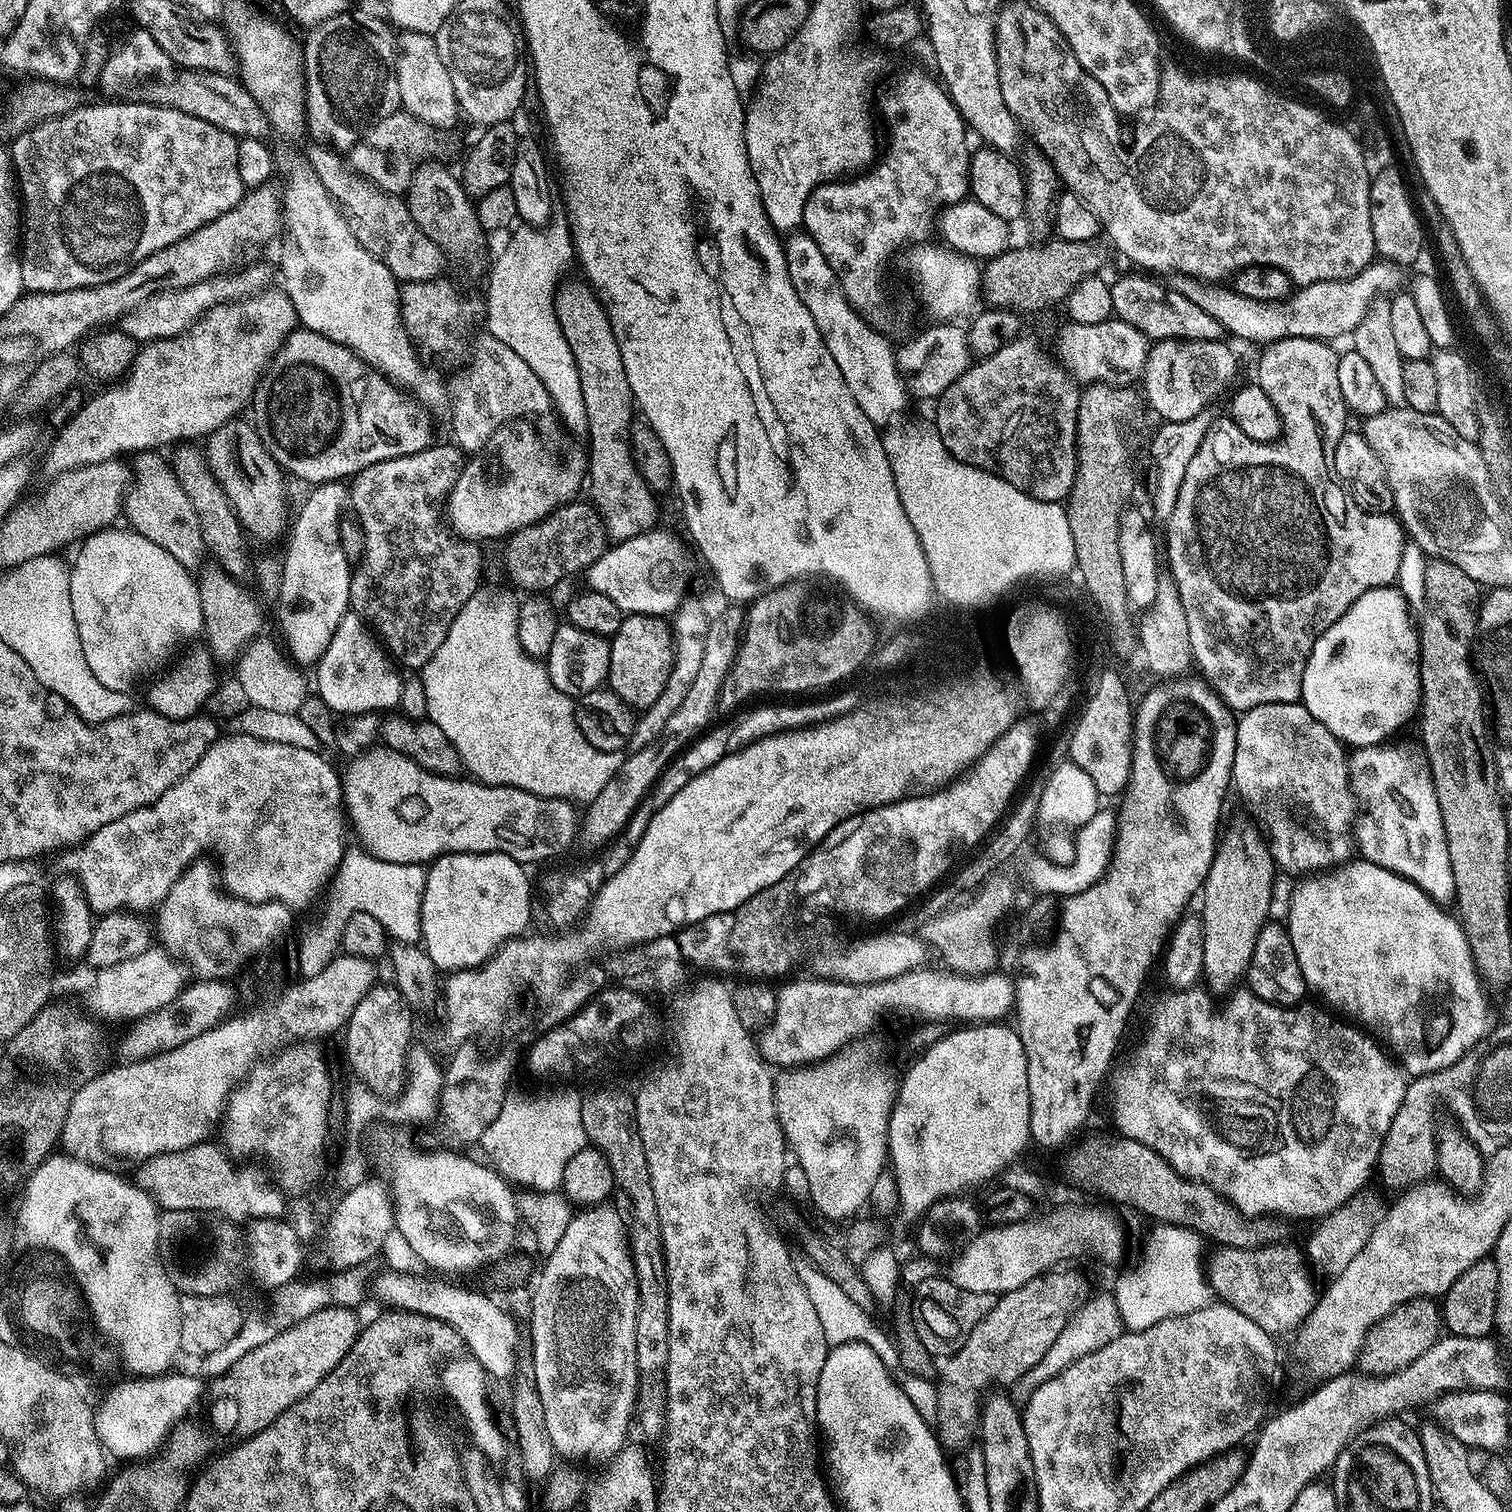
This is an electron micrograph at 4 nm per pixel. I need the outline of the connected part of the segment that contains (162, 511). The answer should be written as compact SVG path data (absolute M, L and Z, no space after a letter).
M144 454L139 457L140 466L134 474L134 487L129 491L123 513L130 523L131 531L150 538L162 546L169 554L174 554L182 566L190 570L197 570L204 564L206 549L202 540L201 527L198 522L198 515L195 514L194 506L186 491L178 482L173 469L166 463L160 454Z

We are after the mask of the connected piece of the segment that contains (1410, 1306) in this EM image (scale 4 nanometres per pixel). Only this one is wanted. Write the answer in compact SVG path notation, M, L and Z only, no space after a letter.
M1420 1296L1417 1300L1398 1306L1386 1318L1368 1332L1364 1342L1363 1355L1368 1356L1367 1371L1374 1376L1389 1376L1414 1362L1414 1358L1422 1358L1426 1350L1434 1346L1442 1335L1442 1308L1435 1299Z

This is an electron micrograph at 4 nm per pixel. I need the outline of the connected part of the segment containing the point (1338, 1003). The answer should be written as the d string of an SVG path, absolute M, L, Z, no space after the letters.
M1363 858L1357 860L1357 864L1352 862L1329 871L1327 874L1320 874L1301 881L1300 883L1302 884L1292 896L1292 905L1288 908L1286 927L1290 938L1294 942L1294 954L1298 954L1298 966L1302 966L1302 978L1308 983L1309 989L1313 993L1317 992L1325 1000L1323 1003L1329 1009L1335 1010L1340 1014L1348 1011L1349 1014L1347 1013L1347 1015L1357 1025L1367 1026L1369 1029L1377 1028L1384 1035L1387 1047L1392 1049L1396 1045L1396 1028L1402 1034L1402 1002L1420 1002L1420 998L1426 998L1432 992L1438 992L1438 990L1446 990L1448 992L1450 988L1452 990L1454 988L1460 988L1458 992L1466 992L1466 996L1468 994L1474 996L1474 992L1482 991L1482 980L1472 963L1472 951L1468 945L1466 934L1459 919L1455 915L1447 916L1444 913L1445 909L1437 904L1436 901L1429 898L1414 881L1407 880L1407 878L1400 876L1397 872L1391 872L1377 864L1370 864Z

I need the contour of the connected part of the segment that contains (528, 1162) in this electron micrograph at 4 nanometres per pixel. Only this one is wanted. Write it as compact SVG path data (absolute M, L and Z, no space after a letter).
M540 1092L537 1096L516 1096L516 1094L510 1094L502 1102L502 1110L498 1110L498 1118L494 1118L494 1122L490 1122L490 1126L486 1126L486 1130L480 1136L478 1148L481 1148L488 1155L486 1157L487 1163L495 1168L508 1181L509 1185L517 1186L516 1184L521 1184L521 1189L531 1190L536 1193L555 1193L560 1188L562 1174L566 1170L566 1162L570 1162L570 1158L574 1158L574 1154L578 1154L578 1150L582 1150L586 1146L584 1131L582 1130L581 1099L581 1093L578 1094L576 1092Z

